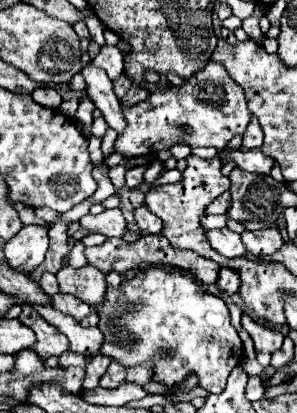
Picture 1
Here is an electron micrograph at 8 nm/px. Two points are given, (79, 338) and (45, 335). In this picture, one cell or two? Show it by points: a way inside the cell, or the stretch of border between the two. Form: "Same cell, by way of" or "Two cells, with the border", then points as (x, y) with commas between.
Two cells, with the border (31, 304), (39, 312), (40, 317), (43, 317), (54, 327), (57, 327), (68, 337), (69, 349)

